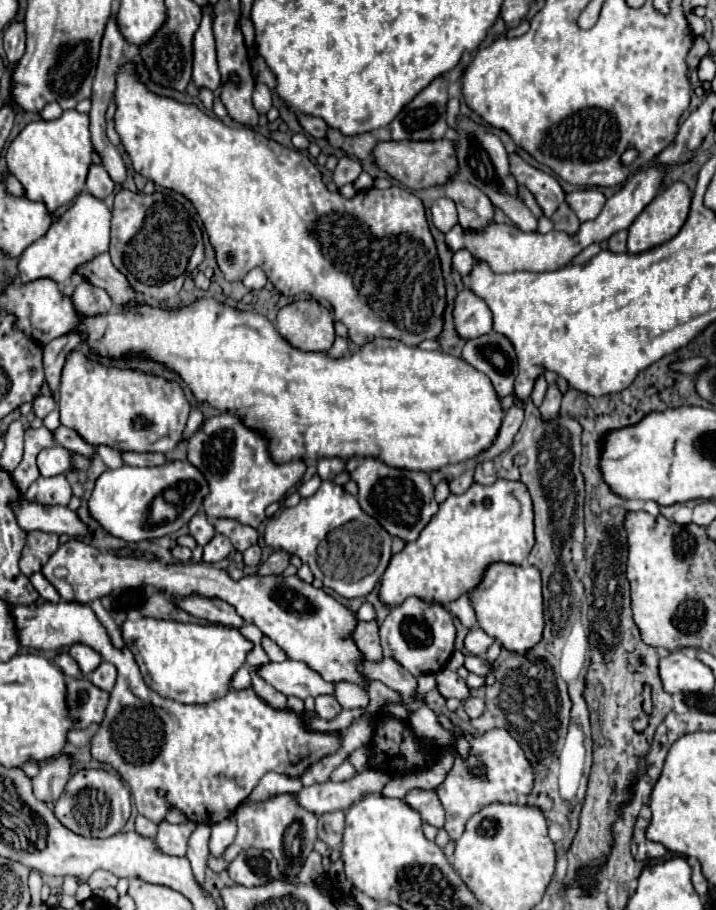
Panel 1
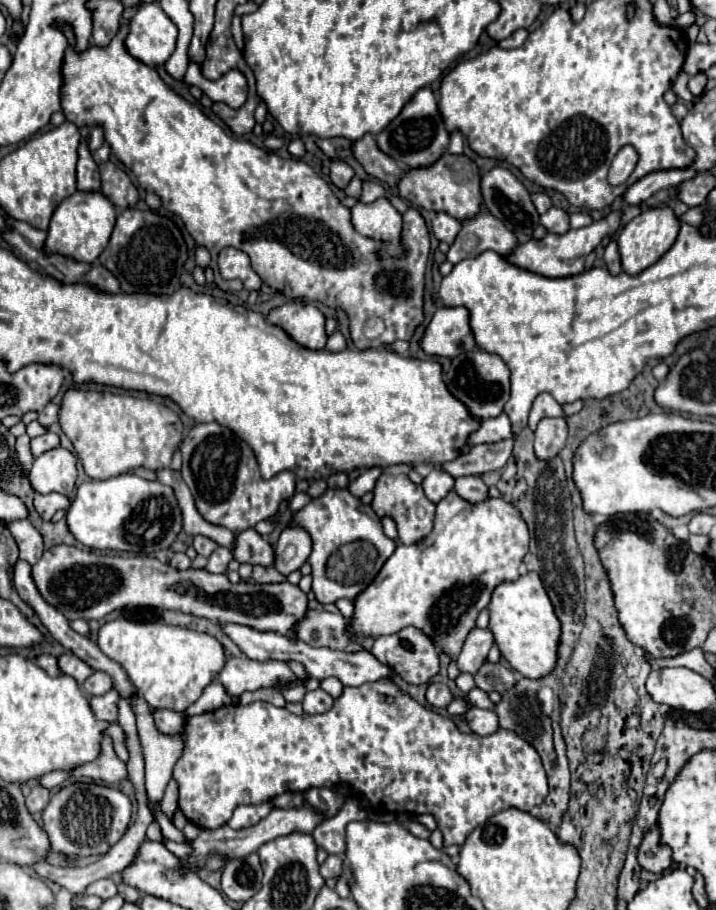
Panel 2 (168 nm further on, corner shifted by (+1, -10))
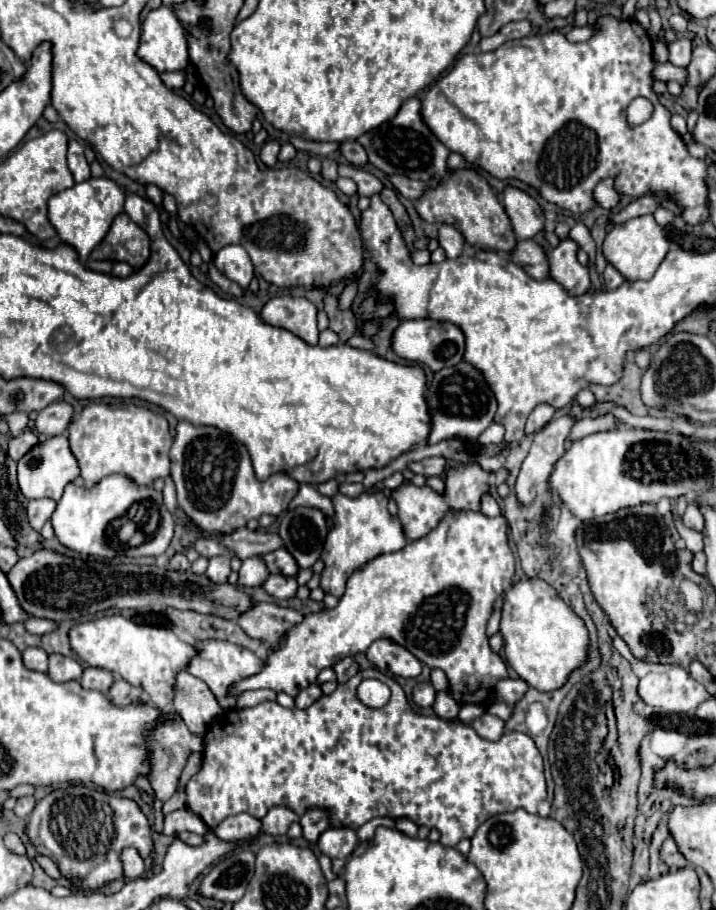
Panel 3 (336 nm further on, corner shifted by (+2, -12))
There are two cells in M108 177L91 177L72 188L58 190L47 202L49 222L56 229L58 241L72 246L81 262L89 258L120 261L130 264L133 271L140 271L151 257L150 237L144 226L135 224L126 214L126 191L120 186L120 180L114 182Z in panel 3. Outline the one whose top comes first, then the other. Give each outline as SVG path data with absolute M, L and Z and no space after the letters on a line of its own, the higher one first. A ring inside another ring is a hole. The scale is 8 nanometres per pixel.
M109 175L101 178L88 178L75 183L72 188L57 191L48 199L48 219L58 234L58 241L64 242L76 250L81 262L91 258L95 247L106 236L112 221L125 211L126 191L120 186L120 180L110 180Z
M125 211L114 218L106 236L97 244L91 256L98 261L130 264L133 271L140 271L150 257L151 240L148 233L144 226L135 224Z

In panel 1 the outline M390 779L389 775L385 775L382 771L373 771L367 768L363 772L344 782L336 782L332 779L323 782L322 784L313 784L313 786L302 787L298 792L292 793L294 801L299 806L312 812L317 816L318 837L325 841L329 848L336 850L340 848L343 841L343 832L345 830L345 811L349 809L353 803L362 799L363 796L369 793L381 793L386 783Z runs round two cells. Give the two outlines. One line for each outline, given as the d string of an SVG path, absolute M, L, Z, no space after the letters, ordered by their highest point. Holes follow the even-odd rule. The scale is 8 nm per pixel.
M367 768L351 780L336 782L328 779L322 784L302 787L298 792L292 793L292 797L299 806L319 817L330 812L347 811L363 796L381 793L389 779L390 776L382 771Z
M345 811L330 812L317 817L318 837L325 841L329 848L340 848L345 830Z

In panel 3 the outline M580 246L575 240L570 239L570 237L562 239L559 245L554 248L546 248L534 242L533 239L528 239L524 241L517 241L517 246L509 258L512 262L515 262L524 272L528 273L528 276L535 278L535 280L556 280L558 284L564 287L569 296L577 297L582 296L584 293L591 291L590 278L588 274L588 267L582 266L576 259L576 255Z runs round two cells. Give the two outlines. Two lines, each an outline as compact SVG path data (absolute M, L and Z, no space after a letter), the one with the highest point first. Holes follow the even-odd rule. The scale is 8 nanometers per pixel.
M567 237L556 248L547 251L551 280L556 280L573 297L591 291L588 267L580 265L576 259L579 249L578 243Z
M533 239L517 241L517 246L509 258L515 262L528 276L535 280L549 280L548 248L534 242Z

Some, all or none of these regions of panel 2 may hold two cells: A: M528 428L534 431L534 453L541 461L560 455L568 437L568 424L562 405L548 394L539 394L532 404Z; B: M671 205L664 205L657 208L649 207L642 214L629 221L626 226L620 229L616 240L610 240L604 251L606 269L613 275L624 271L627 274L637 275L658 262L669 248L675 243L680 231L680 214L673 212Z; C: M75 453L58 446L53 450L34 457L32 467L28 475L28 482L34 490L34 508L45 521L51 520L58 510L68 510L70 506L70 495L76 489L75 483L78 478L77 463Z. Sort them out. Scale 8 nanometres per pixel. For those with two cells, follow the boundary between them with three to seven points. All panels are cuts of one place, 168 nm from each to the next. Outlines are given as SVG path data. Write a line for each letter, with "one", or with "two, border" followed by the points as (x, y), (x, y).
A: two, border (564, 416), (545, 416), (535, 426), (535, 430)
B: two, border (616, 240), (619, 255), (623, 270)
C: two, border (35, 492), (48, 493), (56, 491), (69, 497)

